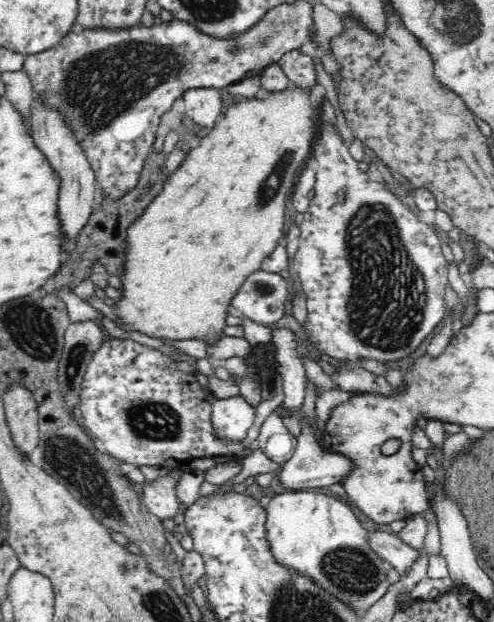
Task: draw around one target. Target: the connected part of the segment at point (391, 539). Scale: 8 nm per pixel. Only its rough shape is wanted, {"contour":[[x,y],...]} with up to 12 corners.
{"contour":[[369,532],[371,548],[405,577],[423,552],[397,534]]}

